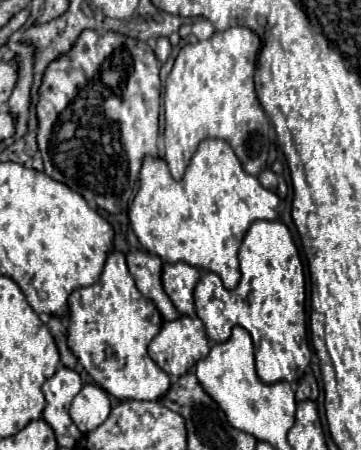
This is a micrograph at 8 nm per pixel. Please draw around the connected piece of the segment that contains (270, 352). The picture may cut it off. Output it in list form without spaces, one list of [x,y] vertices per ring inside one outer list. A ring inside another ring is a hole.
[[[254,221],[244,235],[240,253],[242,277],[236,289],[226,289],[212,271],[202,273],[194,287],[196,315],[202,319],[208,337],[222,343],[234,325],[244,327],[256,347],[256,371],[264,383],[294,383],[310,363],[306,337],[306,281],[298,249],[282,221]]]

